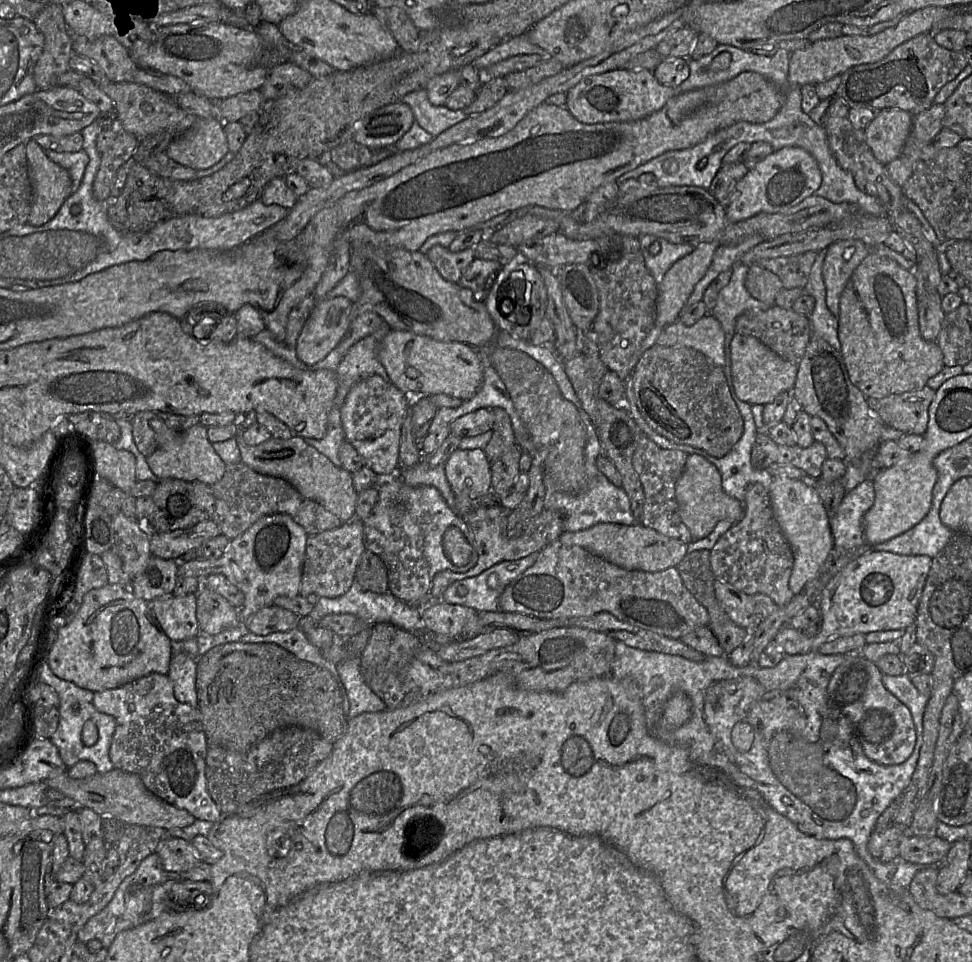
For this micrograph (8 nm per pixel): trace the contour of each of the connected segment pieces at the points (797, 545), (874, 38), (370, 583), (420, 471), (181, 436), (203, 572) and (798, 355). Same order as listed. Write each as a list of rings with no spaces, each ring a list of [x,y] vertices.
[[[773,477],[769,496],[775,520],[794,556],[789,589],[797,594],[815,577],[834,547],[829,515],[814,487],[804,480]]]
[[[937,6],[910,12],[897,25],[871,36],[842,35],[837,38],[812,42],[808,48],[791,53],[788,72],[789,83],[800,87],[805,84],[817,85],[837,75],[842,75],[854,66],[878,62],[906,41],[920,34],[938,31],[938,25],[944,19],[955,15],[951,8],[952,6]]]
[[[366,550],[356,570],[356,581],[361,588],[376,594],[385,594],[388,590],[388,571],[383,560]]]
[[[426,457],[413,467],[402,469],[397,472],[403,482],[410,487],[433,486],[443,496],[447,505],[455,510],[455,494],[445,475],[444,464],[430,467],[426,462]]]
[[[152,419],[150,426],[155,432],[157,448],[146,457],[146,462],[158,481],[180,479],[212,486],[223,477],[227,464],[216,453],[209,441],[207,427],[197,424],[187,430],[176,431],[168,428],[160,419]]]
[[[287,514],[263,516],[241,535],[230,540],[220,558],[178,563],[178,576],[203,579],[211,574],[224,575],[244,594],[244,604],[239,610],[241,624],[242,619],[250,617],[262,608],[273,606],[274,600],[280,596],[300,595],[308,536],[303,527]]]
[[[771,305],[767,310],[749,310],[739,315],[735,333],[757,338],[780,357],[798,366],[811,339],[811,324],[805,315]]]

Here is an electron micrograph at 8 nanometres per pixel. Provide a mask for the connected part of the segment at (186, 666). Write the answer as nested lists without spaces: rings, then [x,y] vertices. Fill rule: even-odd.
[[[174,651],[170,660],[168,678],[173,685],[173,694],[180,703],[197,708],[196,692],[197,658],[190,657],[183,651]]]

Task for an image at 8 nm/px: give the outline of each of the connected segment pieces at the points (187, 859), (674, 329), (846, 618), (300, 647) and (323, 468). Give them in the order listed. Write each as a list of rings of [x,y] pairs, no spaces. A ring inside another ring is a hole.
[[[166,838],[159,842],[156,852],[162,867],[168,872],[185,873],[201,863],[192,844],[181,838]]]
[[[706,314],[692,326],[686,326],[678,320],[666,326],[659,335],[656,345],[692,348],[723,368],[725,366],[724,340],[725,334],[720,322],[711,314]]]
[[[874,550],[864,553],[842,568],[824,588],[817,604],[821,617],[818,633],[808,637],[787,626],[778,633],[782,639],[780,650],[785,655],[808,654],[838,637],[905,630],[915,623],[931,560],[927,555],[898,555]]]
[[[298,627],[284,632],[274,632],[268,635],[257,635],[247,632],[242,636],[240,641],[244,643],[277,644],[297,658],[328,670],[336,680],[340,678],[336,665],[326,660],[322,656],[321,651],[308,640],[306,634]]]
[[[239,429],[235,438],[244,464],[260,474],[285,479],[302,496],[318,502],[342,522],[348,522],[354,518],[358,492],[353,487],[352,473],[334,465],[302,437],[292,436],[286,440],[271,437],[261,444],[250,446],[242,438],[243,430]]]

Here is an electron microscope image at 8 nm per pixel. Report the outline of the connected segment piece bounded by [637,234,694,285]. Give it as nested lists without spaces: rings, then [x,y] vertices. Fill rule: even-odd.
[[[643,234],[637,237],[646,267],[652,274],[656,284],[658,285],[663,280],[667,270],[680,258],[688,255],[694,249],[694,246],[689,244],[677,244],[667,241],[664,238],[657,237],[651,234]],[[653,242],[660,244],[660,252],[652,255],[649,252],[649,246]]]

